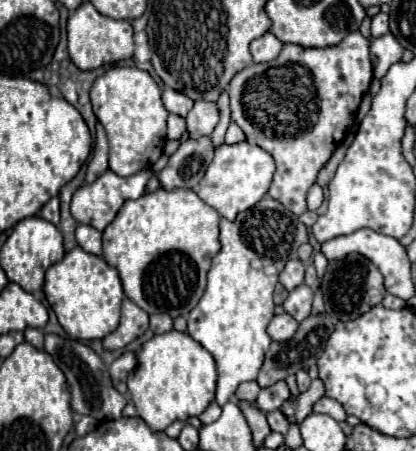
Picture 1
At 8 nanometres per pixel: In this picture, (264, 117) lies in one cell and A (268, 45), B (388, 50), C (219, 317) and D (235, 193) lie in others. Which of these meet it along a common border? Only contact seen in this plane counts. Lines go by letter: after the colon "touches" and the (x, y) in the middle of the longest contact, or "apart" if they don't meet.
A: touches (270, 60)
B: touches (370, 59)
C: touches (283, 205)
D: touches (269, 154)

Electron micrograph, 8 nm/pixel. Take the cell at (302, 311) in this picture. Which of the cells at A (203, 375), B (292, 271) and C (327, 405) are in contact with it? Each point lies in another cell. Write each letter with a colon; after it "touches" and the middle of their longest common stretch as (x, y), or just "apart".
A: apart
B: touches (296, 286)
C: apart

